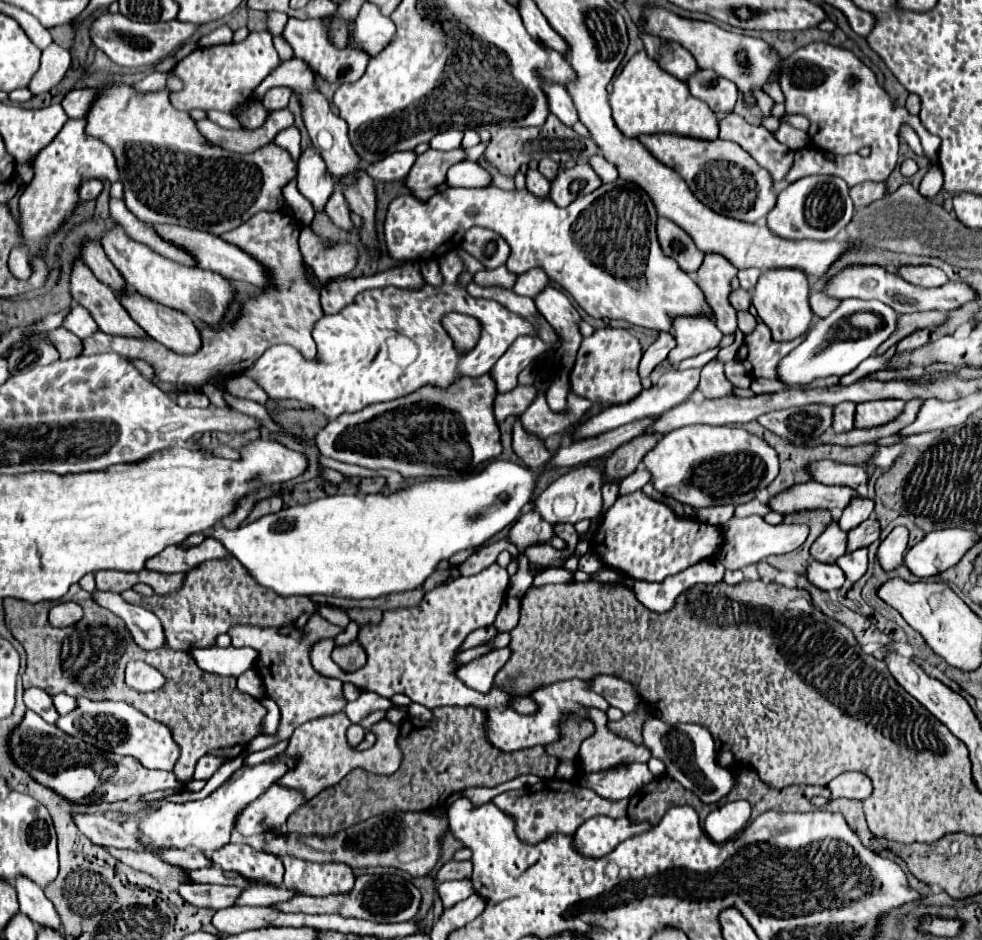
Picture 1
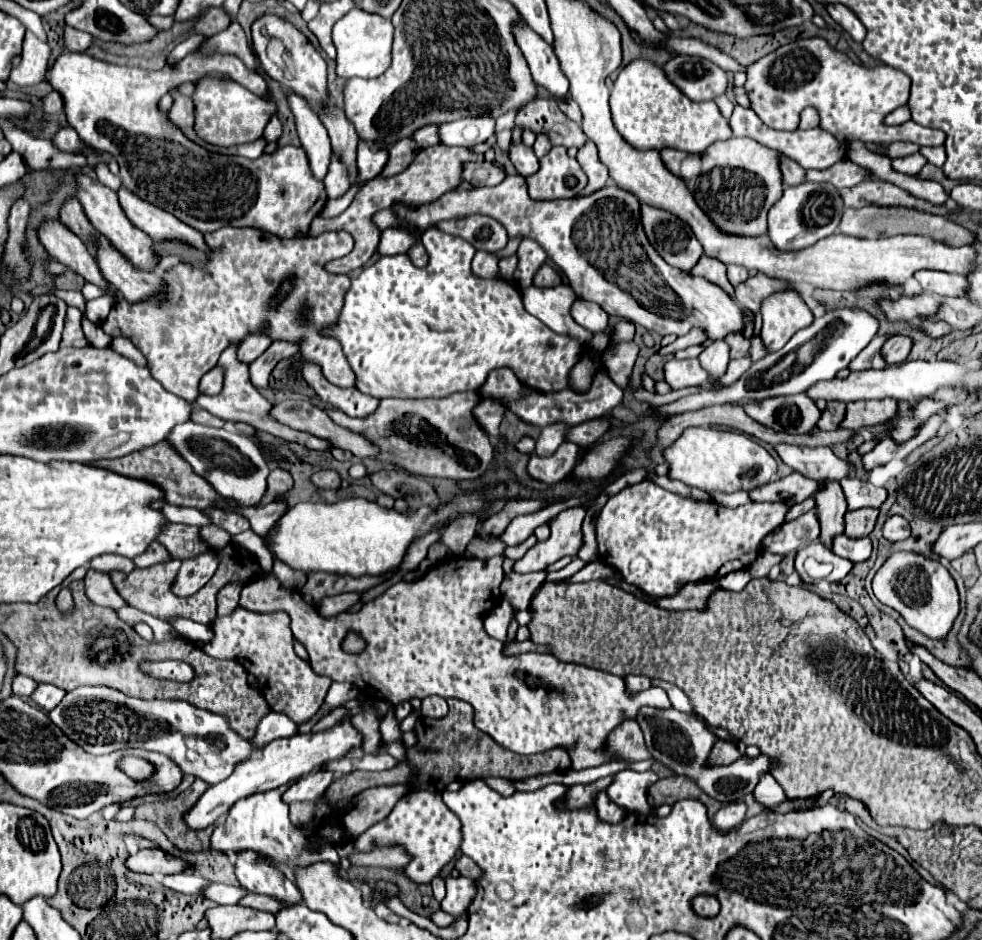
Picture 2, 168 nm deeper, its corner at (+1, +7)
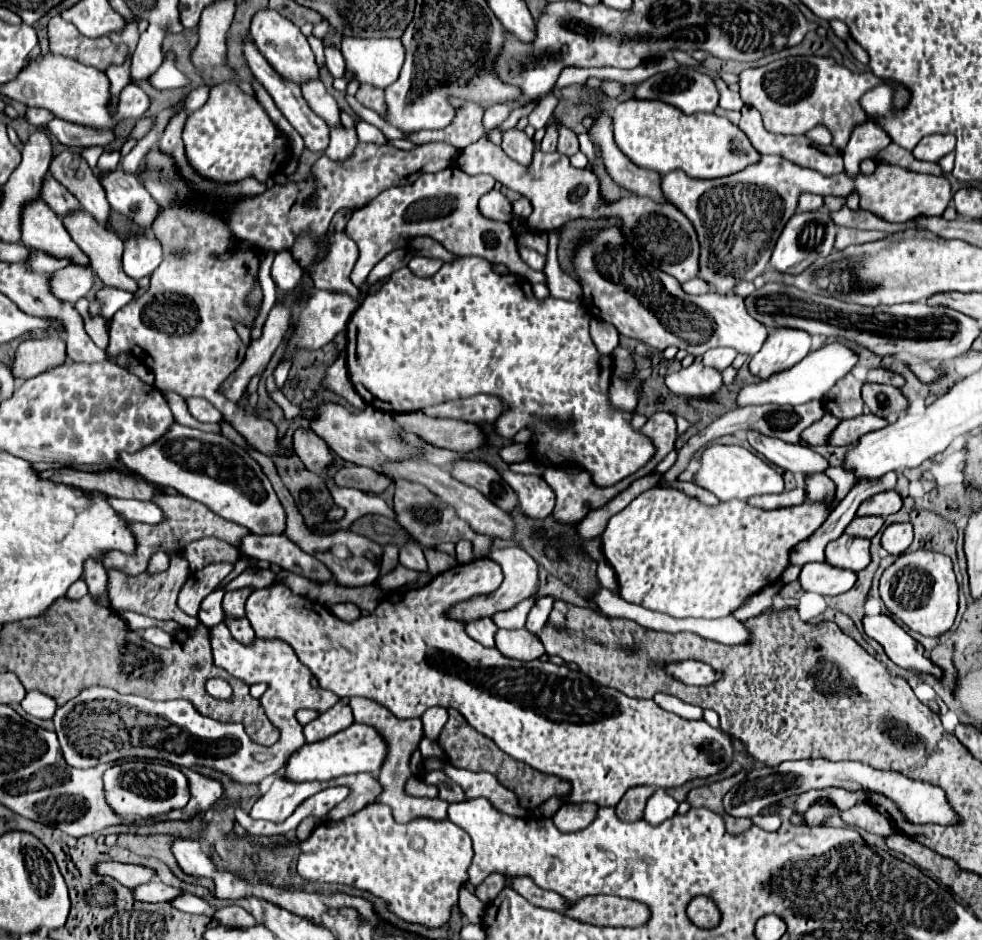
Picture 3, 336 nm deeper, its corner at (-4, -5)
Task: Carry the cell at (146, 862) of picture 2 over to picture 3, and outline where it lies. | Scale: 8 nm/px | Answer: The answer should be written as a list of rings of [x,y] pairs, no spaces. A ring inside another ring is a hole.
[[[99,863],[97,871],[117,879],[121,885],[131,887],[131,889],[143,883],[149,883],[151,879],[157,877],[155,869],[145,867],[145,865],[133,865],[133,863]]]

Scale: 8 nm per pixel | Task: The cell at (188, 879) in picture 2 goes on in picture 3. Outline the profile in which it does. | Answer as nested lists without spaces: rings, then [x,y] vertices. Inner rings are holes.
[[[151,881],[149,885],[141,885],[135,891],[137,891],[135,899],[149,901],[149,903],[155,903],[155,901],[173,901],[173,899],[177,899],[183,893],[181,889],[169,887],[169,885],[161,883],[161,881]]]

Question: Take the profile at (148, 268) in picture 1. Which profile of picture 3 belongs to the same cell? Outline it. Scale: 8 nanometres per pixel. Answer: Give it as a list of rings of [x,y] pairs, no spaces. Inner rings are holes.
[[[61,151],[53,157],[51,175],[67,187],[81,203],[81,209],[93,215],[99,223],[107,223],[111,215],[111,207],[105,195],[105,189],[99,183],[99,177],[89,169],[85,159],[81,159],[79,153]]]

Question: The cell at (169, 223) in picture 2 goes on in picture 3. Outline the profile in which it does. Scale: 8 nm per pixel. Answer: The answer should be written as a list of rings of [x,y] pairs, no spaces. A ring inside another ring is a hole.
[[[115,169],[113,173],[107,173],[101,179],[101,185],[105,187],[109,195],[109,205],[115,211],[131,219],[141,229],[149,229],[153,225],[153,219],[157,219],[159,205],[145,191],[145,187],[137,183],[135,175]]]

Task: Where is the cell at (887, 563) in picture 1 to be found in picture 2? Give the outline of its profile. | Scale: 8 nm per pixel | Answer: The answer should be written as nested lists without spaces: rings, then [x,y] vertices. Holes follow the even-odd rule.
[[[900,515],[888,517],[888,521],[884,523],[884,537],[888,541],[904,541],[908,535],[910,535],[910,525],[904,517]]]

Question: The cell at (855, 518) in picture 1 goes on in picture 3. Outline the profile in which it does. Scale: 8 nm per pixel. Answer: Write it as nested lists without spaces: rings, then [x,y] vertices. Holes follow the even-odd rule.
[[[895,489],[891,491],[883,491],[883,493],[877,493],[873,497],[869,497],[867,501],[863,501],[857,509],[857,515],[863,517],[863,515],[879,515],[879,517],[887,517],[891,513],[897,513],[901,509],[901,497]]]

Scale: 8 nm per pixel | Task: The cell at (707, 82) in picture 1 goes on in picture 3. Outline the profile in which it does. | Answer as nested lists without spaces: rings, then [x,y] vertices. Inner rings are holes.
[[[677,67],[677,69],[665,71],[665,73],[657,73],[637,87],[635,97],[661,99],[661,101],[681,109],[687,115],[699,113],[699,111],[713,111],[719,103],[719,91],[717,91],[713,77],[707,75],[705,71],[701,71],[699,67]]]

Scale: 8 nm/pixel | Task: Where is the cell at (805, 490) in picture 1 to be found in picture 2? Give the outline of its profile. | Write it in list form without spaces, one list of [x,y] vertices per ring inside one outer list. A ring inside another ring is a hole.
[[[792,473],[784,479],[774,483],[764,483],[762,487],[752,489],[748,495],[752,501],[776,501],[776,499],[790,499],[792,503],[802,503],[804,499],[812,497],[820,489],[820,483],[808,479],[800,473]]]

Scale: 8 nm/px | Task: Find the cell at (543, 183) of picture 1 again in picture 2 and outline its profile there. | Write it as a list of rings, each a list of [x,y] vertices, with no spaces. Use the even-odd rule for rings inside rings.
[[[512,143],[510,145],[510,161],[514,163],[514,167],[518,169],[518,173],[522,177],[534,175],[538,171],[538,157],[524,143],[516,143],[516,145]]]

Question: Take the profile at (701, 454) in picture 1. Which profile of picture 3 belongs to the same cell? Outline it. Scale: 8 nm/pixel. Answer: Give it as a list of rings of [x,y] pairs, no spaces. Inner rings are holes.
[[[709,445],[701,455],[701,467],[695,473],[693,483],[711,491],[719,501],[729,501],[729,499],[747,501],[753,495],[783,491],[783,477],[769,463],[765,463],[745,447],[737,447],[737,445]]]

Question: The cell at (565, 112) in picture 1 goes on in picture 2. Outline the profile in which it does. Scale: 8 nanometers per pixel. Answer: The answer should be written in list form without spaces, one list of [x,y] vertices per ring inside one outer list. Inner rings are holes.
[[[518,19],[514,23],[514,35],[516,35],[516,43],[520,45],[528,61],[534,81],[546,87],[552,95],[564,97],[570,85],[566,75],[560,71],[560,61],[554,53],[554,47],[548,45],[534,29],[530,29],[524,19]]]

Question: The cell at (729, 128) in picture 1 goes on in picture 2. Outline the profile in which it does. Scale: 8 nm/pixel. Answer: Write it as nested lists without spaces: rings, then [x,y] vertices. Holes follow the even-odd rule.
[[[782,157],[782,177],[784,177],[784,187],[792,187],[806,181],[806,171],[798,163],[792,163],[792,159]]]

